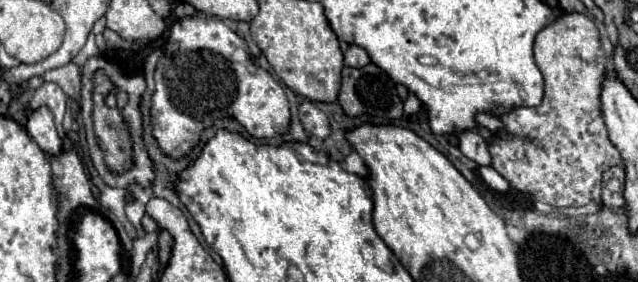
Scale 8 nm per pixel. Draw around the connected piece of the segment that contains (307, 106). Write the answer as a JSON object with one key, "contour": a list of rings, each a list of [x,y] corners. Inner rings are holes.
{"contour":[[[303,101],[299,105],[299,119],[305,127],[307,133],[319,137],[319,139],[325,139],[329,135],[329,119],[323,111],[319,111],[311,101]]]}

